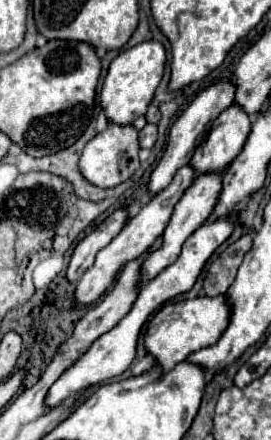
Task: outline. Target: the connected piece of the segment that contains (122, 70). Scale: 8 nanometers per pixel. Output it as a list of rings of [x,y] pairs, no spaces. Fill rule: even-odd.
[[[142,41],[122,51],[110,63],[100,91],[100,107],[108,117],[108,121],[114,125],[130,125],[134,119],[142,117],[164,75],[164,67],[166,67],[166,51],[158,41]]]

